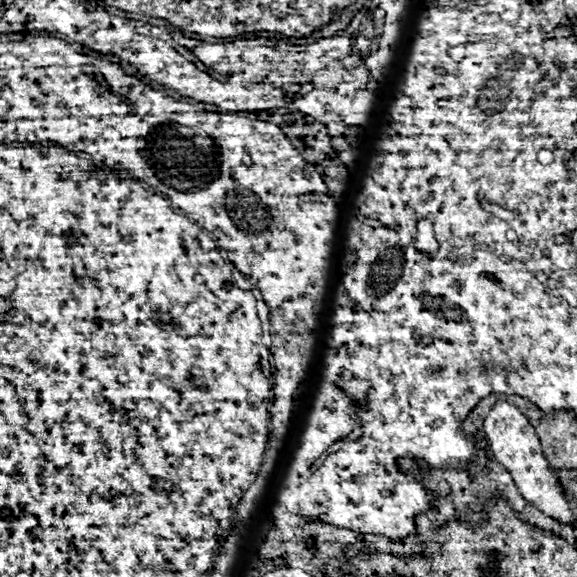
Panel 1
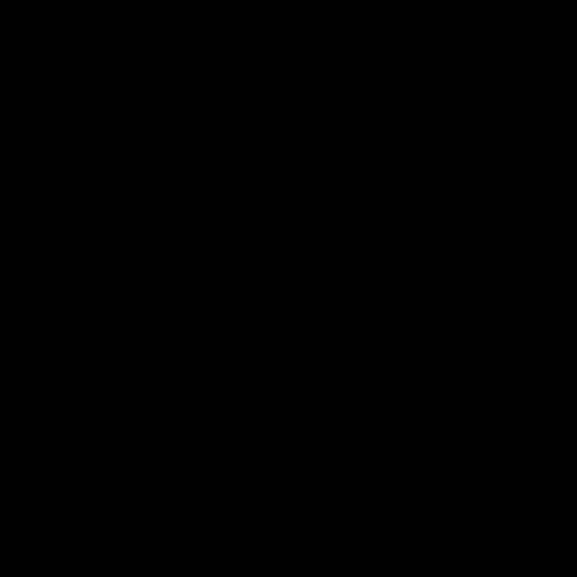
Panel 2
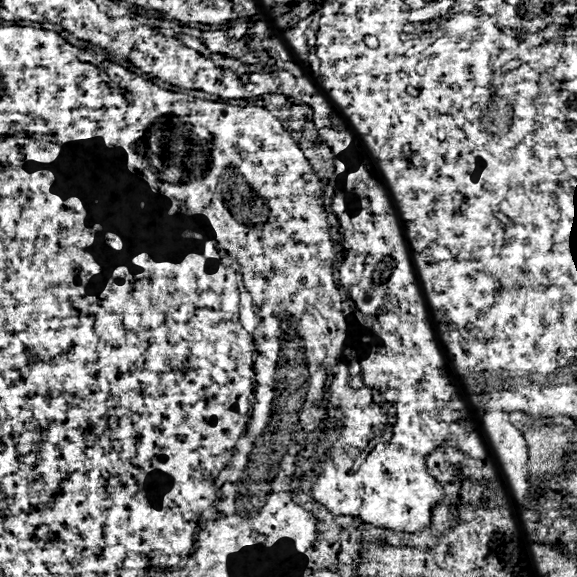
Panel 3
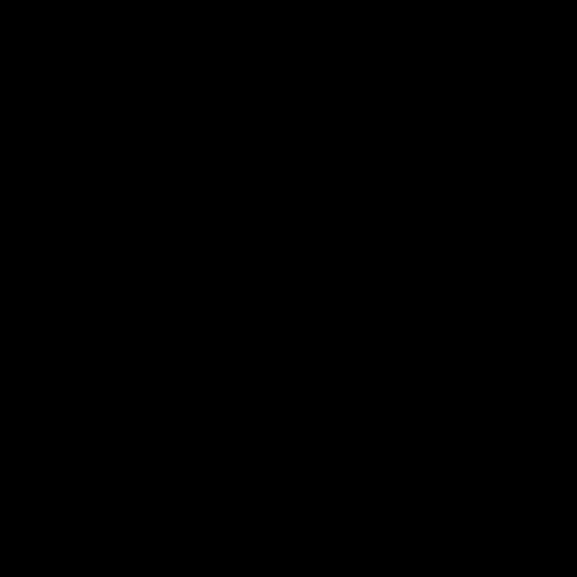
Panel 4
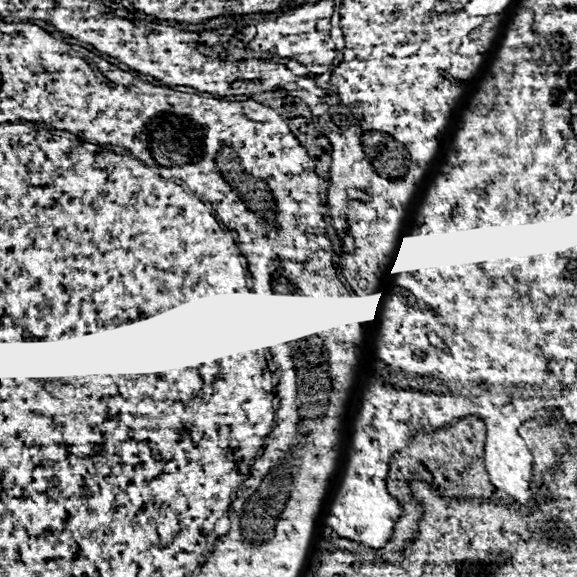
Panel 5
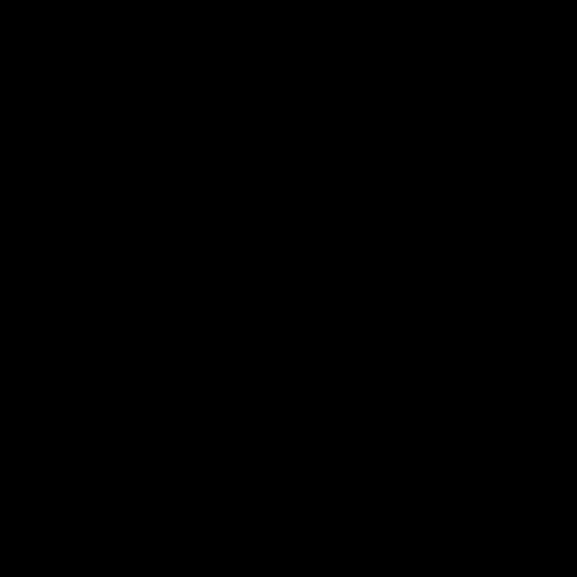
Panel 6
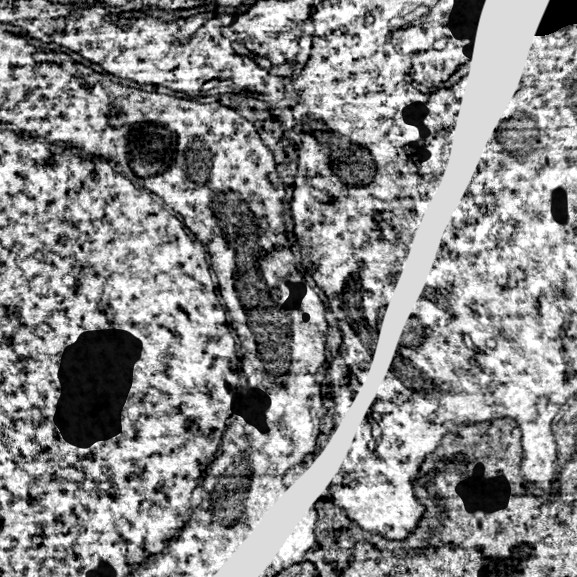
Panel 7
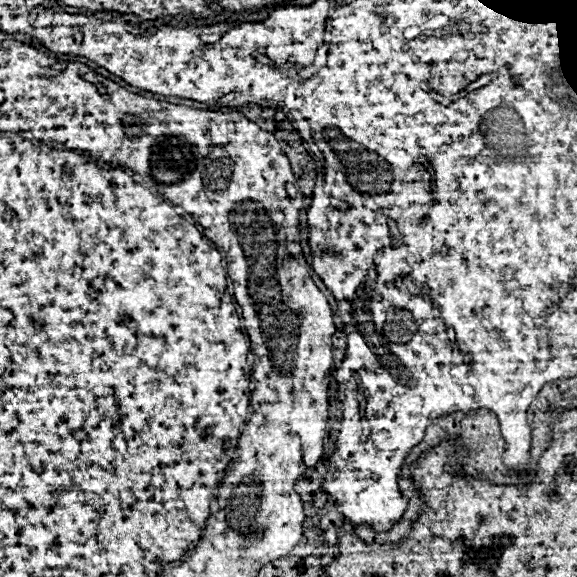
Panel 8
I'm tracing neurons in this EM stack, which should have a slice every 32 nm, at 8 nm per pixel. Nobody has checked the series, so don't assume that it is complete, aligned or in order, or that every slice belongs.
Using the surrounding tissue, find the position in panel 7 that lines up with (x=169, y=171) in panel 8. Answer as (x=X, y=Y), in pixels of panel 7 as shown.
(x=150, y=161)

